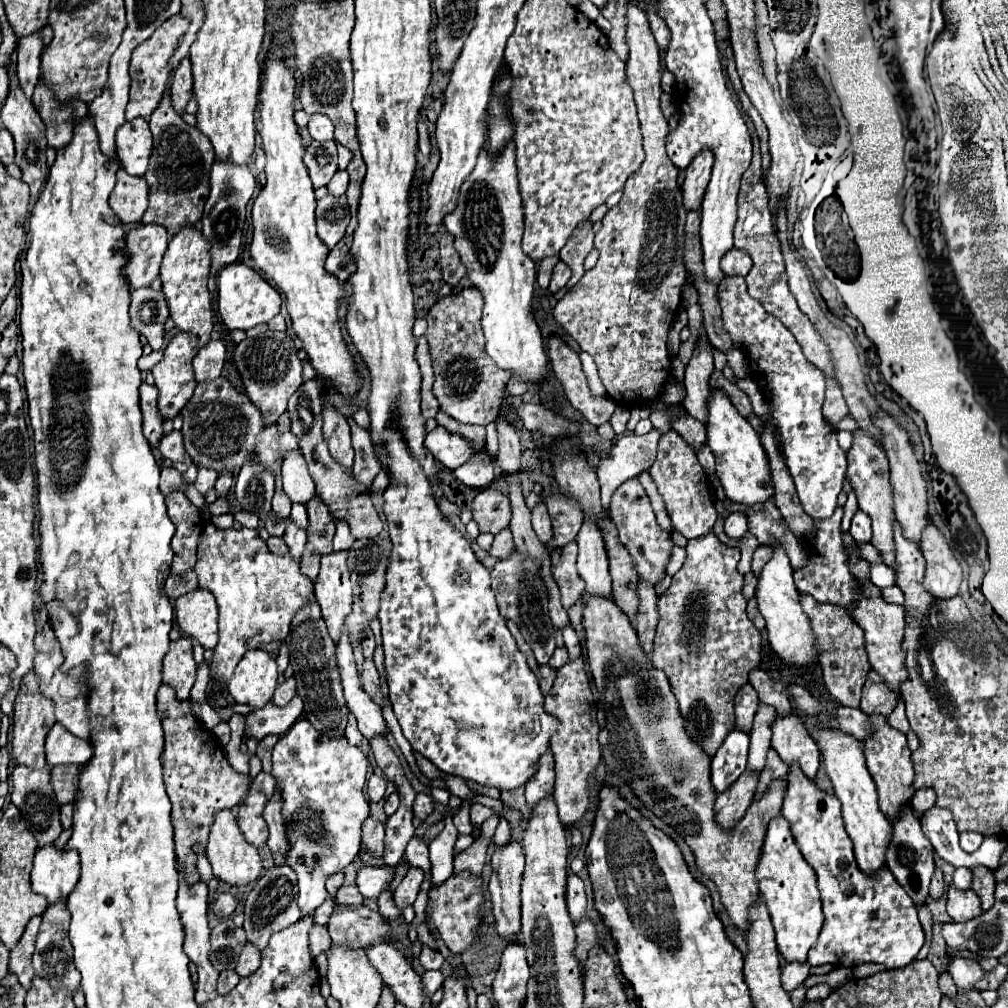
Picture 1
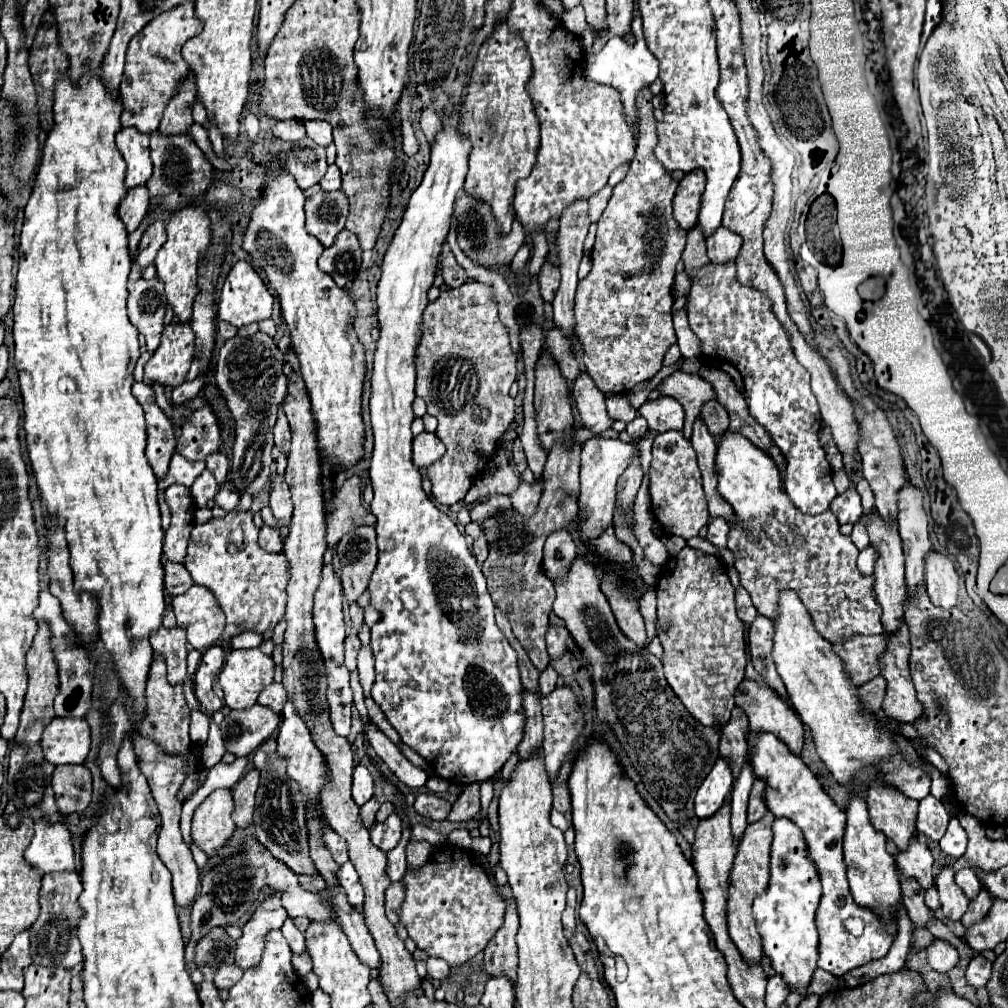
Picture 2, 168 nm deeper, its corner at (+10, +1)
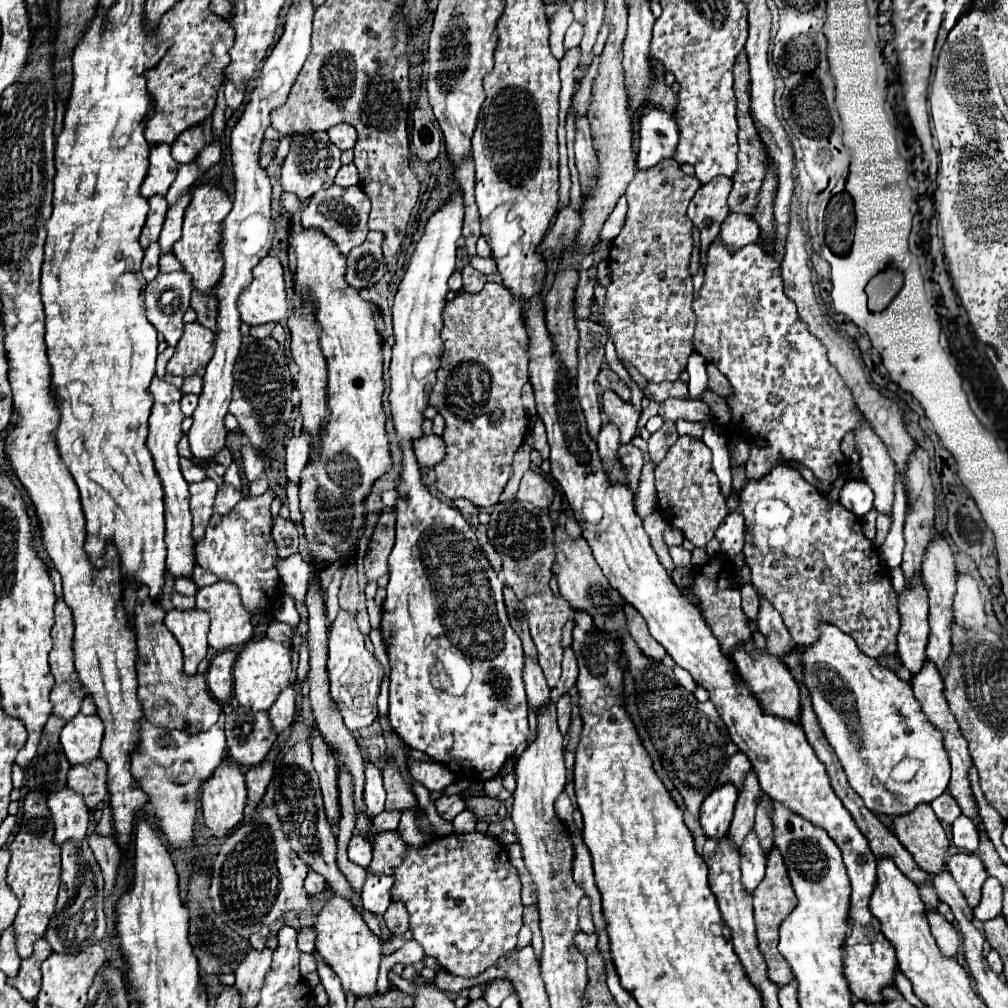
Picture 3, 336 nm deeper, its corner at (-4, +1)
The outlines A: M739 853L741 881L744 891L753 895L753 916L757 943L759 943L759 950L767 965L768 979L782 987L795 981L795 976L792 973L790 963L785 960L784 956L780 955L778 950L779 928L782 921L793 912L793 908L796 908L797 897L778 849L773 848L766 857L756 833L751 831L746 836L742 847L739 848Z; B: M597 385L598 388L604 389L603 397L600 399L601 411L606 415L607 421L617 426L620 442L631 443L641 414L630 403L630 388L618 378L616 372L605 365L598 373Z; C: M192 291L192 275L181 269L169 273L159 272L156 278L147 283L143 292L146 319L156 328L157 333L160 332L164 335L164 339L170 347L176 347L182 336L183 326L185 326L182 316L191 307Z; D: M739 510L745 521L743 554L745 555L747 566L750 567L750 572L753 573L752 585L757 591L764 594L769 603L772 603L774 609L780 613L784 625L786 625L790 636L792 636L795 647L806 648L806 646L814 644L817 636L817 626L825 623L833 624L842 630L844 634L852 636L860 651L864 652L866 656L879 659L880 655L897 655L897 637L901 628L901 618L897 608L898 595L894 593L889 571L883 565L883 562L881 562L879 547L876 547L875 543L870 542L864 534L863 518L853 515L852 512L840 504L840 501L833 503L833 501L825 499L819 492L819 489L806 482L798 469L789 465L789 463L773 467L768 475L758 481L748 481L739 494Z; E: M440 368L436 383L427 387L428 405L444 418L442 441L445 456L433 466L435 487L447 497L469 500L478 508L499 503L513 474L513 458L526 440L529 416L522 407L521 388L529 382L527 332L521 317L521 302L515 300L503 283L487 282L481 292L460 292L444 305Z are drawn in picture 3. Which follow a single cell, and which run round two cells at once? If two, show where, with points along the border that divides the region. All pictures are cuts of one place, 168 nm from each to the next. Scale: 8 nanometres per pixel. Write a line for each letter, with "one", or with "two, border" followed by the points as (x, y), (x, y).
A: two, border (767, 857), (763, 878), (753, 894)
B: two, border (604, 391), (611, 389), (625, 401), (629, 402)
C: one
D: one
E: one

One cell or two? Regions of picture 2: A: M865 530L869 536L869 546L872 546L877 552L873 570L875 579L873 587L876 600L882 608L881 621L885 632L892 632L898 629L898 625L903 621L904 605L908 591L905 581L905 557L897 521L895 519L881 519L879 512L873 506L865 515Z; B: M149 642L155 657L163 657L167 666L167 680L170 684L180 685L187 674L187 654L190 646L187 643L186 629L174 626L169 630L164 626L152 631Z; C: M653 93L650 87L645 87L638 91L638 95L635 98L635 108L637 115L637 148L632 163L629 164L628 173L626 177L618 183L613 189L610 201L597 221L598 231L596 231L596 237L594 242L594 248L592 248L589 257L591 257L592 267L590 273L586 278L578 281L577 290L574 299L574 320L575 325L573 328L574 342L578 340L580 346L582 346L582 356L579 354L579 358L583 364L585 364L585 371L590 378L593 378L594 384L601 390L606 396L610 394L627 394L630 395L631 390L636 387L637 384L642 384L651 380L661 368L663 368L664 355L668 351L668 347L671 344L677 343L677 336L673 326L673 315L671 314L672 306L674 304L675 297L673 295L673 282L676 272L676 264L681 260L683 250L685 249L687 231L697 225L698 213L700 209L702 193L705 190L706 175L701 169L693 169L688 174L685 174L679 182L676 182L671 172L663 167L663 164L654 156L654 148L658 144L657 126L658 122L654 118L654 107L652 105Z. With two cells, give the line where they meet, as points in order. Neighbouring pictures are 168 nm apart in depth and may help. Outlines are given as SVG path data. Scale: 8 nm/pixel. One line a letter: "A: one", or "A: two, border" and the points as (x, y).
A: one
B: one
C: two, border (679, 182), (672, 198), (672, 217), (680, 226), (687, 230)

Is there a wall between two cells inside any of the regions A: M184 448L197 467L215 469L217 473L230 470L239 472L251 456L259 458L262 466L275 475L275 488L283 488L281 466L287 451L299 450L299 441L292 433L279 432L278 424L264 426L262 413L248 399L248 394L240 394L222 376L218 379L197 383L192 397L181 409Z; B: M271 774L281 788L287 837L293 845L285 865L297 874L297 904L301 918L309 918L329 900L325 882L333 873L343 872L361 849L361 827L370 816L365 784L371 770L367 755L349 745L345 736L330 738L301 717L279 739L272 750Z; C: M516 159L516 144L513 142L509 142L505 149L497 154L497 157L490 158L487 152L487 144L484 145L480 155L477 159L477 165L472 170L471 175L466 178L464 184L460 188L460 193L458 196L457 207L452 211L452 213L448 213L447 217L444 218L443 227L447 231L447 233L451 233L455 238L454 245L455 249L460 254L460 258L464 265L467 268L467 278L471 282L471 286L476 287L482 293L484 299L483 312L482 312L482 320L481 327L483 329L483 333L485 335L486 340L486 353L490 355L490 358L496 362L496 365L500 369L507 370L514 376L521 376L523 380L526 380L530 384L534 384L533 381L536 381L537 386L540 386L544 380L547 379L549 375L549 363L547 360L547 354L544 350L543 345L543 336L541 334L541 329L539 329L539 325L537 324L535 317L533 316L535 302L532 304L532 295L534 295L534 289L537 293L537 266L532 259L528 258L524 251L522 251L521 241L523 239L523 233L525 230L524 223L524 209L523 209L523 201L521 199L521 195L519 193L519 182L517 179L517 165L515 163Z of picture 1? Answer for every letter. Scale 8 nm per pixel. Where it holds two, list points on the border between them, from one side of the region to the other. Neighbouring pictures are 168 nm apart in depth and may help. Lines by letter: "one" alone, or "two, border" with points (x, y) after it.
A: one
B: one
C: one

